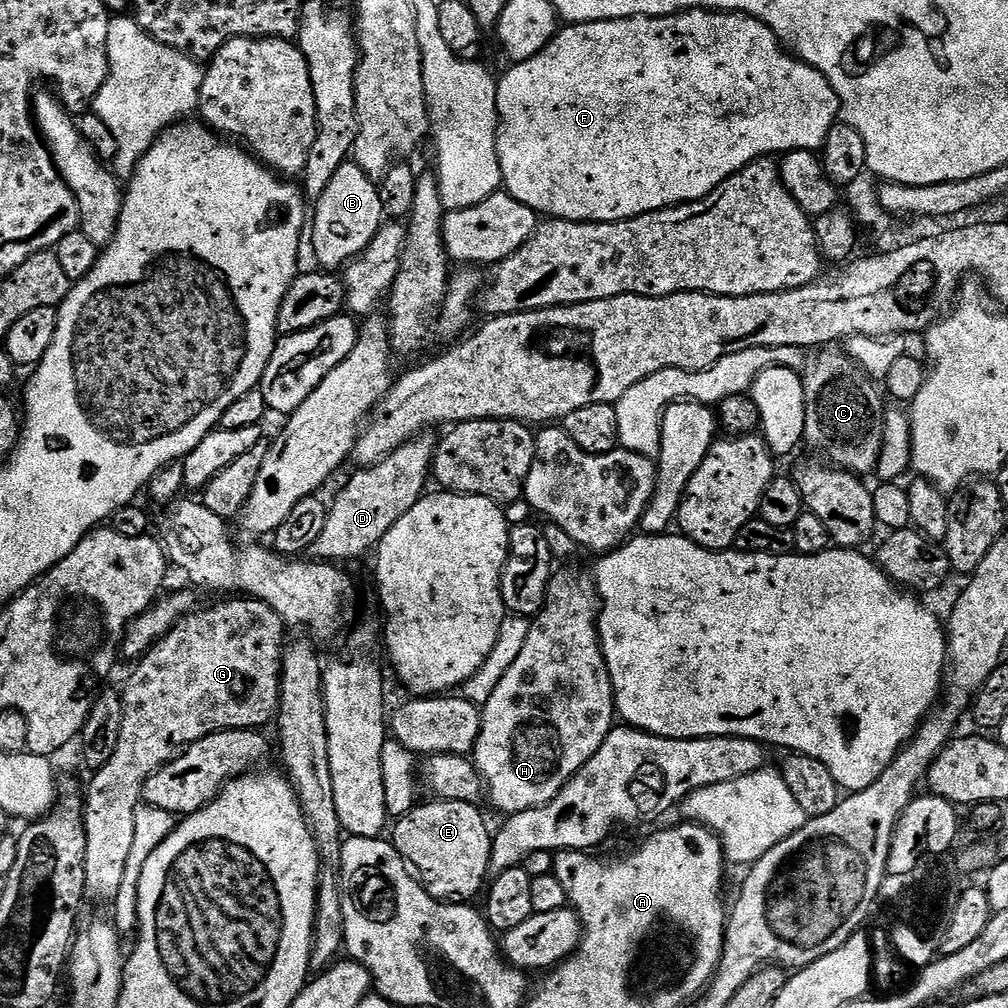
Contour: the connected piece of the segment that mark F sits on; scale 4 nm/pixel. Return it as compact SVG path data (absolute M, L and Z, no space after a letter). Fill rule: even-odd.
M693 8L693 9L692 9L692 11L690 11L690 12L676 12L676 13L674 13L674 14L673 14L673 15L672 15L672 16L631 16L631 17L630 17L630 18L622 18L622 19L621 19L621 20L595 20L595 21L594 21L594 22L586 22L586 23L585 23L585 24L568 24L568 25L567 25L567 26L564 26L564 27L561 27L561 28L560 28L560 29L559 29L559 31L557 31L557 33L556 33L556 37L555 37L555 38L553 38L553 40L552 40L552 41L550 41L550 42L549 42L549 43L548 43L548 44L547 44L547 45L546 45L546 46L545 46L545 48L544 48L544 49L542 49L542 51L541 51L541 52L539 52L539 53L538 53L538 54L534 54L534 58L526 58L526 59L525 59L525 60L521 60L521 61L519 61L519 62L516 62L516 63L513 63L513 64L512 64L512 65L511 65L511 67L512 67L512 69L510 69L510 70L509 70L509 72L508 72L508 73L506 73L506 74L505 74L505 76L504 76L504 77L503 77L503 76L502 76L502 75L501 75L501 76L500 76L500 77L499 77L499 80L498 80L498 83L497 83L497 86L496 86L496 105L497 105L497 106L498 106L498 118L499 118L499 119L500 119L500 121L499 121L499 122L498 122L498 126L497 126L497 127L496 127L496 145L497 145L497 146L498 146L498 162L499 162L499 163L500 163L500 179L501 179L501 181L502 181L502 188L503 188L503 191L506 191L506 192L509 192L509 194L511 194L511 195L512 195L512 196L513 196L513 197L514 197L514 198L515 198L515 200L517 200L517 201L518 201L518 202L522 202L522 203L523 203L523 204L525 204L525 205L526 205L526 206L530 206L530 207L531 207L531 208L533 208L533 209L534 209L534 210L535 210L535 211L536 211L536 213L537 213L537 214L539 214L539 215L540 215L540 216L541 216L541 217L544 217L544 218L551 218L551 219L553 219L553 220L581 220L581 222L583 222L583 223L584 223L584 224L605 224L605 223L606 223L606 222L614 222L614 221L615 221L615 220L632 220L632 219L633 219L633 218L634 218L634 217L635 217L635 216L641 216L641 215L642 215L642 214L646 214L646 213L647 213L647 212L656 212L656 211L658 211L658 210L659 210L659 208L673 208L673 206L674 206L674 205L676 205L676 204L682 204L682 203L685 203L685 202L687 202L687 201L690 201L690 200L701 200L701 199L702 199L702 197L703 197L703 196L705 196L705 195L706 195L706 194L710 194L710 193L711 193L711 192L712 192L712 191L713 191L713 190L714 190L714 189L715 189L715 188L717 188L717 187L718 187L718 186L719 186L719 184L721 184L721 183L722 183L722 182L726 182L726 178L730 178L730 177L731 177L731 176L733 176L733 174L735 174L735 173L736 173L736 172L737 172L737 171L738 171L738 170L742 170L742 169L743 169L743 168L744 168L744 167L745 167L745 166L747 166L747 164L753 164L753 163L754 163L754 161L755 161L755 160L763 160L763 159L765 159L765 158L772 158L772 157L775 157L775 156L776 156L776 155L777 155L777 154L783 154L783 153L785 153L785 152L792 152L792 151L793 151L793 150L795 150L795 149L796 149L796 148L797 148L797 149L798 149L798 150L820 150L820 149L823 149L823 147L824 147L824 139L825 139L825 138L826 138L826 134L827 134L827 133L828 133L828 132L829 132L829 131L830 131L830 130L831 130L831 129L832 129L832 126L833 126L833 124L835 124L835 123L837 123L837 120L838 120L838 113L839 113L839 110L840 110L840 100L839 100L839 98L837 98L837 96L836 96L836 95L835 95L835 94L834 94L834 90L833 90L833 89L832 89L832 87L831 87L831 86L830 86L830 82L829 82L829 81L828 81L828 79L827 79L827 78L826 78L826 77L825 77L825 76L823 76L823 74L821 74L821 72L820 72L820 71L819 71L819 70L818 70L818 69L816 69L816 68L811 68L811 67L810 67L810 66L809 66L809 64L803 64L803 62L802 62L802 61L800 61L800 60L798 60L798 59L796 59L796 57L795 57L795 55L792 55L792 54L786 54L786 49L785 49L785 47L784 47L784 45L783 45L783 44L781 44L781 42L780 42L780 40L779 40L779 38L777 38L777 36L776 36L776 35L774 35L774 34L773 34L773 33L772 33L772 31L771 31L771 30L770 30L770 26L766 26L766 25L765 25L765 24L764 24L764 22L763 22L763 21L762 21L762 20L755 20L755 18L753 18L753 16L746 16L746 15L744 15L744 13L743 13L743 12L714 12L714 11L711 11L711 10L705 10L705 9L702 9L702 8Z

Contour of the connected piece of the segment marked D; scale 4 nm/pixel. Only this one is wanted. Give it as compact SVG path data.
M421 434L410 442L398 446L398 450L382 458L382 462L356 470L356 473L345 482L344 489L337 494L336 501L331 501L326 526L322 534L318 534L318 542L310 546L307 555L320 562L344 562L340 560L352 560L355 556L366 555L367 552L369 555L380 543L380 539L388 533L390 526L394 526L394 522L398 522L398 518L402 518L402 514L406 514L406 510L410 510L419 502L420 497L425 495L427 488L424 487L427 486L428 480L430 484L432 460L436 457L437 443L435 435Z

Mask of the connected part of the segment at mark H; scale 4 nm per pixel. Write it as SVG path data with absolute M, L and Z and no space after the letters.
M557 567L548 583L546 602L532 620L522 655L510 666L506 678L498 682L490 702L482 705L482 730L474 749L474 763L486 785L487 799L492 799L493 806L503 814L551 802L612 732L612 716L614 720L617 715L616 695L600 645L600 606L591 571Z

